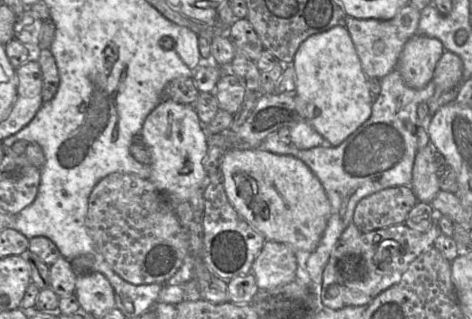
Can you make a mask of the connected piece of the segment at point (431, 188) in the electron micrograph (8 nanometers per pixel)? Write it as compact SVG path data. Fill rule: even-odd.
M431 144L417 151L410 187L419 202L430 203L440 191L434 148Z

